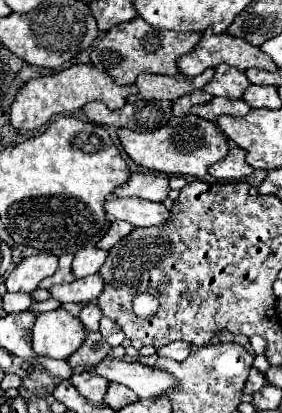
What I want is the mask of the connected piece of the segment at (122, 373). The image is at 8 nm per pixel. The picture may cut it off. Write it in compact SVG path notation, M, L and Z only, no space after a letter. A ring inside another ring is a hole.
M106 357L96 367L92 367L92 371L110 381L130 387L140 397L154 397L176 387L176 379L172 379L172 375L140 361L122 361Z

